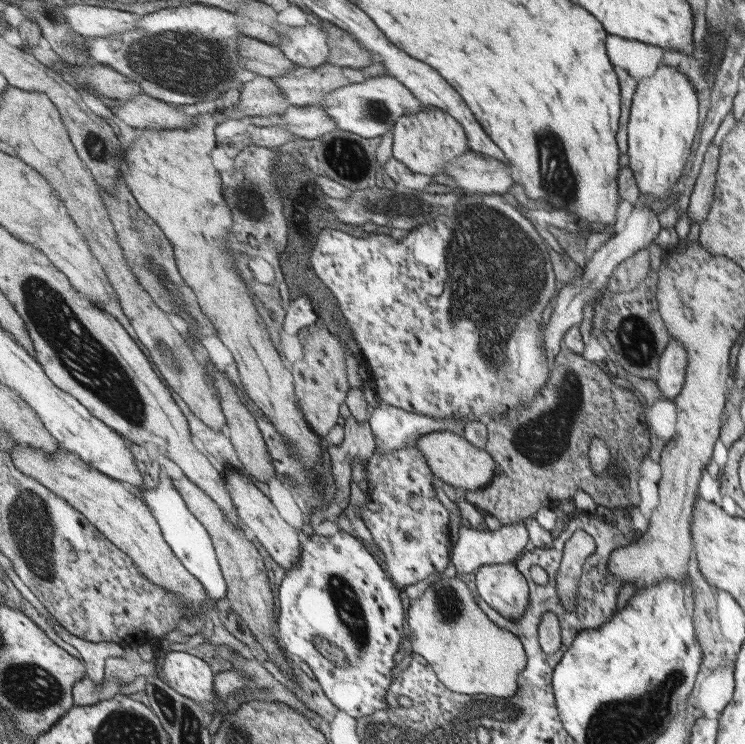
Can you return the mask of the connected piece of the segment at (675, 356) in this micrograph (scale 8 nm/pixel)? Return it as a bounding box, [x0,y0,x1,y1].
[653,339,687,399]

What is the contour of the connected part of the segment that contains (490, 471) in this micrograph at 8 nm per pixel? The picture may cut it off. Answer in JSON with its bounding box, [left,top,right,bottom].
[414,431,499,494]

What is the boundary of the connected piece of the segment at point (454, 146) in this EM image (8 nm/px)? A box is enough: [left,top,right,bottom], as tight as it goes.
[391,105,470,177]

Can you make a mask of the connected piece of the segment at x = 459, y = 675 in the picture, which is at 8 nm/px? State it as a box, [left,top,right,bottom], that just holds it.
[407,574,526,698]

